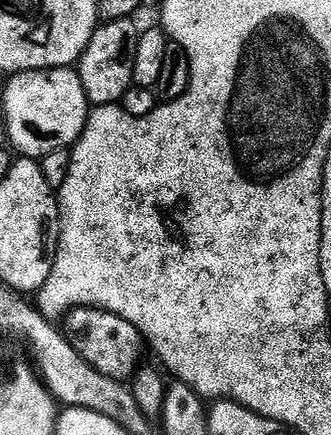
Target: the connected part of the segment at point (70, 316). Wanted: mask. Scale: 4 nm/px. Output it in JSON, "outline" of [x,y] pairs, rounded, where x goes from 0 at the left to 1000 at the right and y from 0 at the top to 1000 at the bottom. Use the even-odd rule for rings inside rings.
{"outline":[[[221,710],[215,717],[199,720],[190,731],[190,763],[196,777],[215,789],[215,798],[227,798],[227,807],[239,807],[239,816],[254,830],[275,834],[275,844],[287,844],[287,853],[299,853],[335,871],[375,878],[381,871],[399,869],[429,837],[429,770],[411,752],[396,743],[384,743],[384,733],[372,733],[360,724],[326,720],[308,710]]]}

